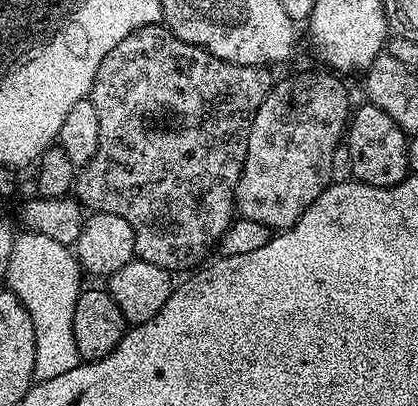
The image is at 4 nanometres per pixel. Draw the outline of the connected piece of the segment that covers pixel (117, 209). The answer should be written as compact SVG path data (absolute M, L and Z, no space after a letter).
M161 24L143 26L135 30L130 36L123 38L123 42L119 42L119 46L111 50L111 54L103 58L97 71L91 99L99 114L99 150L95 150L91 162L84 164L77 173L76 199L93 212L119 214L119 218L127 218L127 222L131 222L131 230L135 230L135 250L140 259L151 260L155 266L163 266L163 270L174 274L180 274L184 268L196 269L206 259L205 251L220 241L229 223L235 219L237 183L241 177L243 162L247 158L247 138L251 134L251 122L255 122L255 110L259 110L263 98L269 93L269 72L270 69L265 66L236 64L223 58L215 58L215 54L205 48L183 42Z

